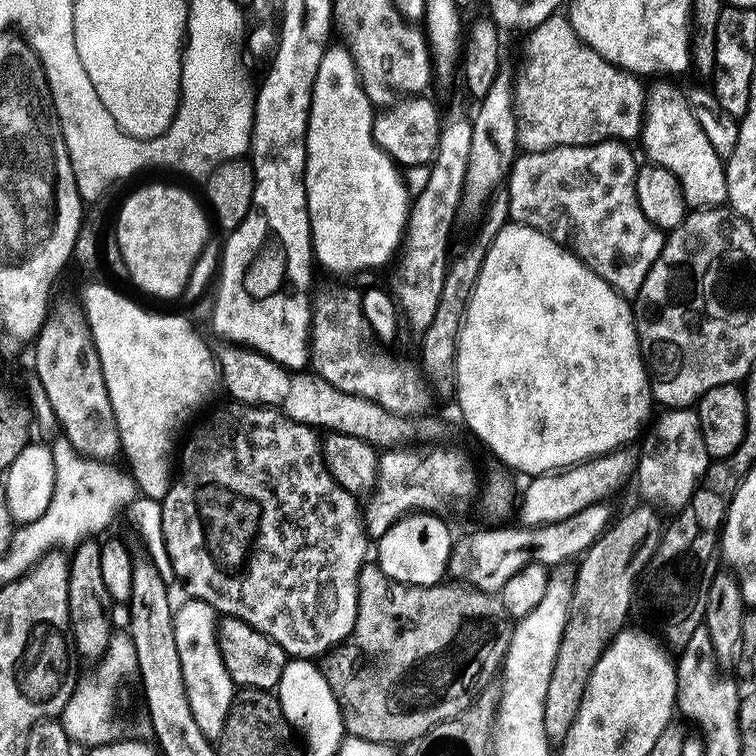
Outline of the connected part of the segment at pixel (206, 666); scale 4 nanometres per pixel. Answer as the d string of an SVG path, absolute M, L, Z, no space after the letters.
M201 600L195 601L196 613L192 616L192 624L196 627L196 632L200 635L200 648L192 648L183 653L184 662L184 691L188 693L188 701L190 702L190 710L194 714L194 722L198 722L198 730L202 730L202 734L206 734L209 738L218 738L222 734L222 726L226 722L226 714L232 705L232 697L234 695L234 685L230 674L226 670L226 666L222 662L222 654L220 647L216 645L216 628L214 620L212 624L212 616L214 617L214 609L206 602Z

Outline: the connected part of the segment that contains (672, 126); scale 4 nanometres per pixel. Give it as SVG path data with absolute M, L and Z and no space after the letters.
M656 84L647 89L644 98L642 141L653 165L670 170L678 178L689 209L714 208L728 199L728 174L725 161L714 150L710 138L698 126L689 97L672 84Z

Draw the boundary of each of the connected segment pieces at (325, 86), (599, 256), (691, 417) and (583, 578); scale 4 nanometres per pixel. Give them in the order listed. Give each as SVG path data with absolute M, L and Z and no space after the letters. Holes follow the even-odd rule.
M343 46L332 47L325 47L322 66L318 66L312 87L308 136L304 140L304 149L308 153L302 173L303 195L306 197L315 263L319 267L321 264L324 268L360 272L363 268L387 265L397 255L408 222L410 193L401 169L376 145L372 136L374 105L364 92L352 56Z
M603 140L600 144L579 144L569 148L547 148L544 152L524 152L517 155L516 159L512 161L512 170L508 173L506 191L508 194L508 216L515 223L536 228L548 235L554 242L563 244L565 248L575 252L588 265L590 271L598 274L598 278L602 278L611 288L616 289L621 296L632 298L639 293L642 282L646 282L646 274L650 274L650 266L654 266L654 262L660 257L660 251L664 248L666 236L661 229L656 228L649 222L646 214L642 214L642 206L638 202L638 194L636 193L638 163L636 164L636 160L632 157L632 152L628 148L631 147L627 143L618 140Z
M695 407L670 408L661 411L661 416L651 425L652 433L645 435L644 453L639 453L634 484L640 487L641 501L655 506L657 509L685 508L690 498L700 487L708 471L710 457L706 450L706 442L702 442L702 426L700 414Z
M650 506L632 508L594 541L579 561L572 587L572 607L558 646L550 686L544 699L544 729L549 741L560 746L567 741L583 702L588 679L612 639L625 627L628 607L634 604L634 589L644 565L660 545L662 526ZM616 524L616 525L615 525ZM584 560L584 561L583 561Z

